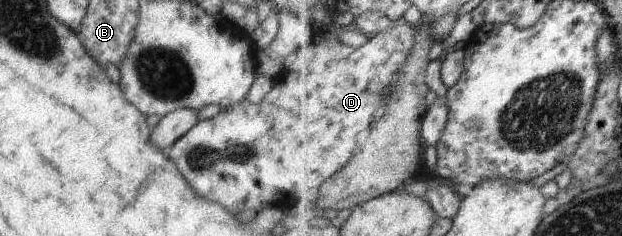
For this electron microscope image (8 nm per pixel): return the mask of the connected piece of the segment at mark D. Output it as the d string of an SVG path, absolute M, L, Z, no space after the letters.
M397 25L388 27L386 30L377 34L367 34L366 43L359 48L352 48L336 41L335 38L325 33L317 42L315 42L312 51L299 53L291 58L287 63L282 64L279 73L273 78L270 90L263 95L262 100L258 103L251 103L242 98L240 101L231 103L223 110L220 110L210 119L198 120L186 133L183 133L174 143L168 147L165 154L168 159L176 166L176 169L182 174L182 177L188 182L188 185L198 193L200 197L210 201L222 204L228 213L235 215L244 209L261 210L266 203L274 206L274 193L278 193L280 197L276 197L282 203L288 203L286 199L290 199L290 203L294 206L292 199L296 199L296 204L312 204L321 196L320 189L326 180L329 180L335 173L341 171L346 164L352 159L352 156L360 147L363 136L371 128L371 125L382 117L383 109L387 106L386 95L391 91L391 86L395 81L395 76L402 69L405 61L410 55L413 48L413 32L412 25Z

